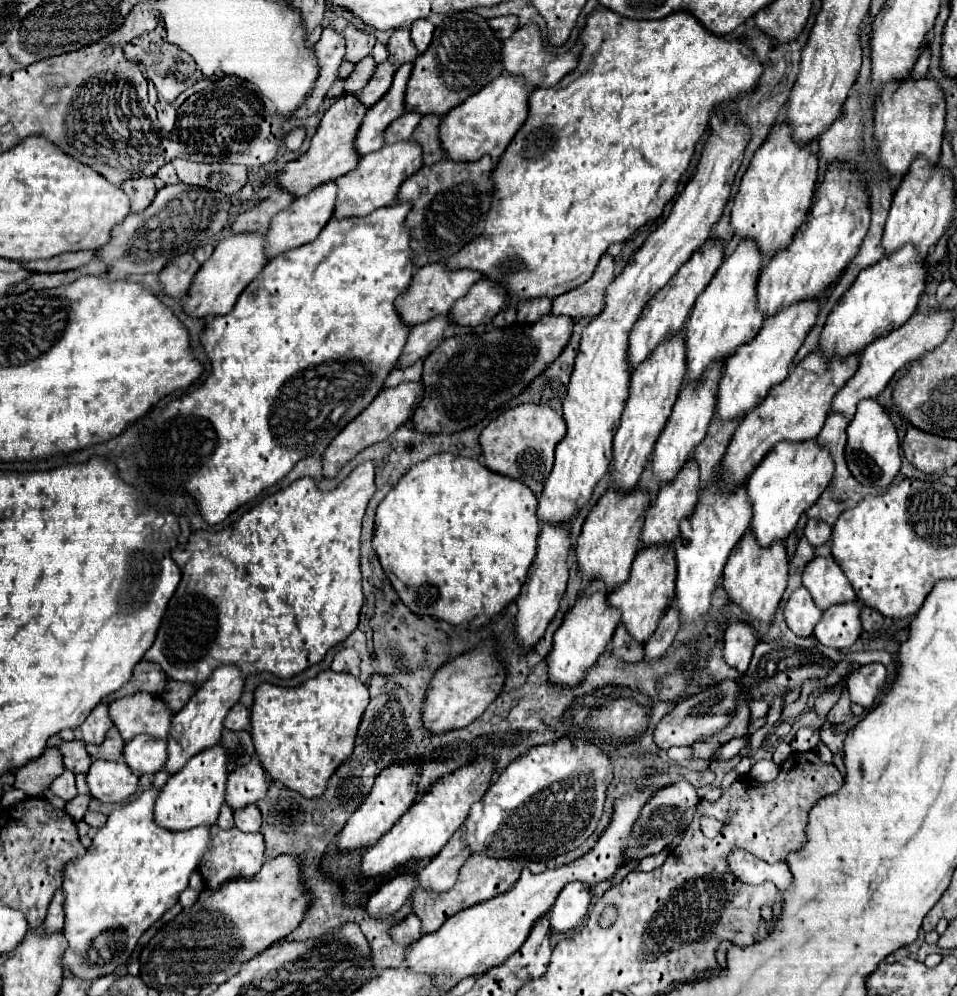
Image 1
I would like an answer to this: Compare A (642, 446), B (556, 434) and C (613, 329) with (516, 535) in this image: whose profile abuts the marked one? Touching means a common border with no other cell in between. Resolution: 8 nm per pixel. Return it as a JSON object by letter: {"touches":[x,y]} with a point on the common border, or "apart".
{"A":"apart","B":{"touches":[511,478]},"C":{"touches":[536,513]}}

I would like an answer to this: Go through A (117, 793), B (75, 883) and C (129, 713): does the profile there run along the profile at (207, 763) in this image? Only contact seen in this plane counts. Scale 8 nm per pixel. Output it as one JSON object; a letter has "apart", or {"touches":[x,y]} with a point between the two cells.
{"A":"apart","B":{"touches":[166,828]},"C":"apart"}

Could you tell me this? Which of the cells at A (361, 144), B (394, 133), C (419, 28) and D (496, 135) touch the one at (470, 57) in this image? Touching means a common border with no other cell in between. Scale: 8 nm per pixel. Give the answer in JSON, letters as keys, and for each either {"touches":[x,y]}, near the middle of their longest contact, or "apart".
{"A":{"touches":[405,87]},"B":{"touches":[415,111]},"C":{"touches":[430,41]},"D":{"touches":[473,94]}}

